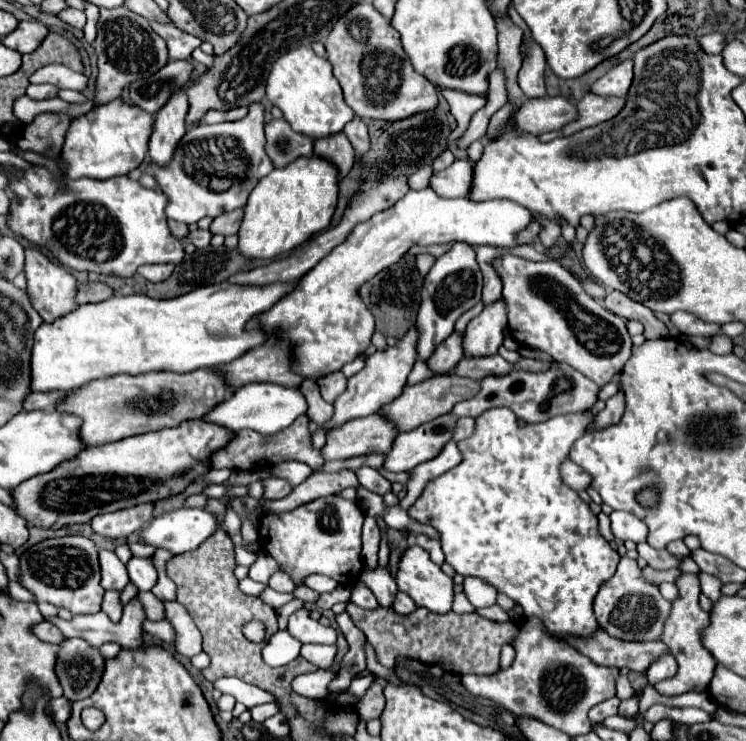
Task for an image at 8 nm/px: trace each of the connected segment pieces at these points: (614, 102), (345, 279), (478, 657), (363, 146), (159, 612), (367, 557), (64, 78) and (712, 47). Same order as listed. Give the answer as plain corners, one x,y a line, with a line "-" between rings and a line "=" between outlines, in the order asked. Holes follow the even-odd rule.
586,93
578,103
578,121
572,121
570,125
564,125
562,135
572,135
576,131
582,131
586,127
598,125
614,117
624,105
624,99
620,97
598,97
594,93
=
430,187
408,191
396,205
358,223
344,243
326,259
296,281
290,295
282,297
272,309
256,315
246,329
264,331
272,341
288,341
292,351
292,369
304,379
318,381
370,347
374,317
360,297
360,287
378,271
396,263
412,245
434,245
462,241
468,245
514,247
516,233
530,221
530,213
508,199
474,203
470,199
442,199
-
474,237
488,237
474,241
=
354,603
346,605
346,613
352,617
354,625
366,635
374,649
384,649
384,659
394,663
396,655
406,655
424,665
438,665
448,673
456,675
485,675
500,671
500,649
518,637
520,627
512,621
496,623
474,613
432,613
426,607
418,607
410,615
398,615
394,609
374,609
366,611
=
358,115
346,125
344,133
346,133
346,137
350,139
350,143
354,145
358,157
360,157
362,153
368,151
368,145
370,145
370,139
368,139
368,127
364,125
364,121
362,121
=
138,593
138,597
140,597
140,601
144,603
144,609
146,609
146,615
148,615
148,619
152,621
162,621
162,619
166,619
166,607
164,607
164,603
162,601
158,601
156,597
154,597
154,593
=
366,515
362,527
362,555
364,555
364,563
370,567
378,563
378,543
380,543
380,531
376,519
=
46,65
30,77
30,83
50,83
50,85
56,85
58,89
84,91
88,87
88,77
64,65
=
712,31
700,37
700,45
704,45
702,49
706,53
720,53
726,45
726,35
722,31

